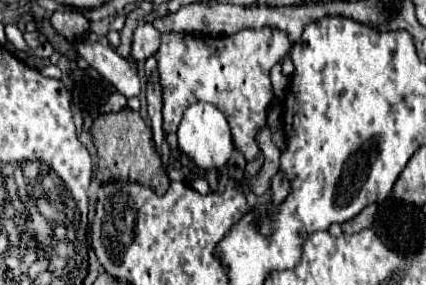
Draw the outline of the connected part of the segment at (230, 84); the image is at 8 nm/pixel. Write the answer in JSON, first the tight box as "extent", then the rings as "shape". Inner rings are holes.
{"extent":[155,26,289,160],"shape":[[[271,26],[257,30],[243,28],[235,36],[221,38],[189,32],[163,34],[159,52],[155,54],[163,86],[163,130],[167,134],[177,132],[183,108],[203,100],[215,104],[227,116],[233,144],[247,160],[253,160],[259,152],[255,144],[255,128],[265,126],[265,116],[273,98],[269,72],[289,54],[289,48],[289,34]]]}

